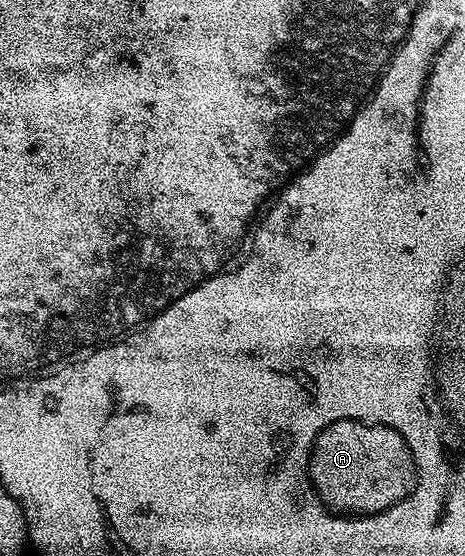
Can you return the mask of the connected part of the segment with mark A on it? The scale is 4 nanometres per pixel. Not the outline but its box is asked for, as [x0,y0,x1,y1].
[310,419,418,515]

